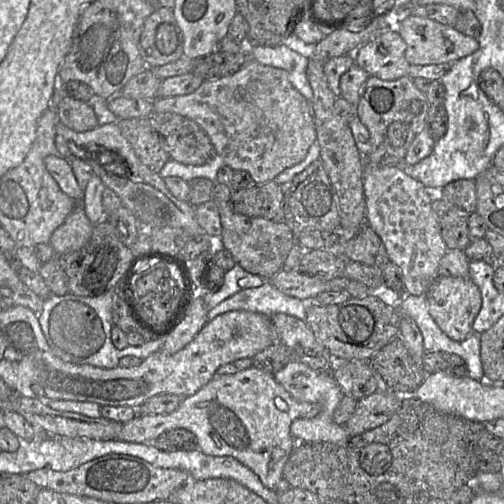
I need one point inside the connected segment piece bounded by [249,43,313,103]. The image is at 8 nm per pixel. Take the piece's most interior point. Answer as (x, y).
(280, 56)

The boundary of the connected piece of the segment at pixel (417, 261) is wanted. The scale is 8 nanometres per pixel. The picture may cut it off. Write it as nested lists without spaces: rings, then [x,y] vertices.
[[[365,165],[363,174],[366,223],[382,240],[390,261],[401,270],[405,293],[425,296],[439,277],[439,263],[447,252],[440,219],[432,209],[434,192],[398,166]]]

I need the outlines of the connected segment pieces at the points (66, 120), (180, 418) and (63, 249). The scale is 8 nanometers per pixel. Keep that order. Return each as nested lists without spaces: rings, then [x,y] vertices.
[[[69,95],[60,100],[57,114],[61,123],[77,132],[90,131],[99,125],[91,104]]]
[[[254,366],[229,375],[215,375],[194,395],[184,397],[180,407],[170,414],[140,414],[123,427],[115,440],[135,443],[153,443],[158,437],[171,429],[183,428],[195,434],[198,449],[211,456],[232,456],[251,469],[263,485],[276,491],[283,479],[284,466],[294,448],[295,439],[290,432],[294,420],[311,419],[322,411],[318,402],[301,402],[293,398],[285,388],[276,381],[274,375]]]
[[[82,205],[76,207],[53,232],[49,243],[57,255],[72,253],[83,248],[89,241],[94,225],[87,218]]]

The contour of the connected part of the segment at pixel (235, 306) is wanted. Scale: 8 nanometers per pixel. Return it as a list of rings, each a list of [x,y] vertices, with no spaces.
[[[266,281],[262,286],[244,289],[210,309],[208,321],[235,310],[256,312],[266,316],[286,314],[305,321],[306,307],[306,302],[282,293],[271,282]]]

